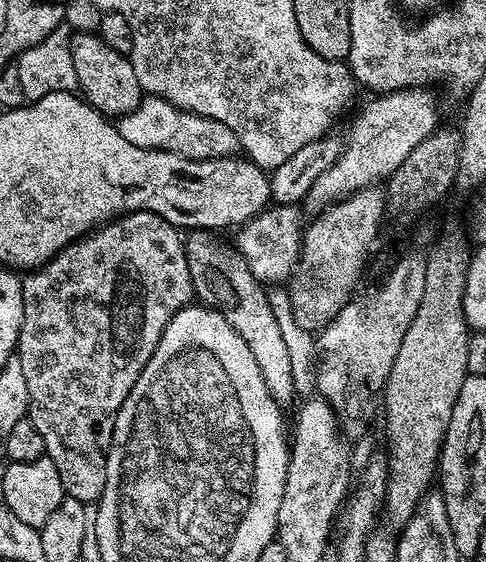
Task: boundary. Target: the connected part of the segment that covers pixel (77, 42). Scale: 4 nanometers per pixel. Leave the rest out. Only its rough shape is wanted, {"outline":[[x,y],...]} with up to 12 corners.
{"outline":[[96,33],[71,40],[78,89],[112,119],[142,90],[131,60]]}

